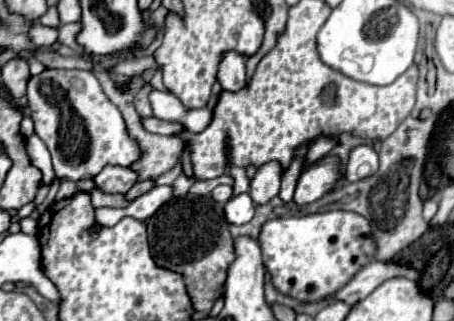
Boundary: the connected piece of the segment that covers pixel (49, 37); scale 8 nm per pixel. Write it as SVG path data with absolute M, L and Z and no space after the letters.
M39 24L37 32L35 32L35 40L39 46L51 46L57 40L57 32L59 32L59 26L57 28L41 28L41 24Z

